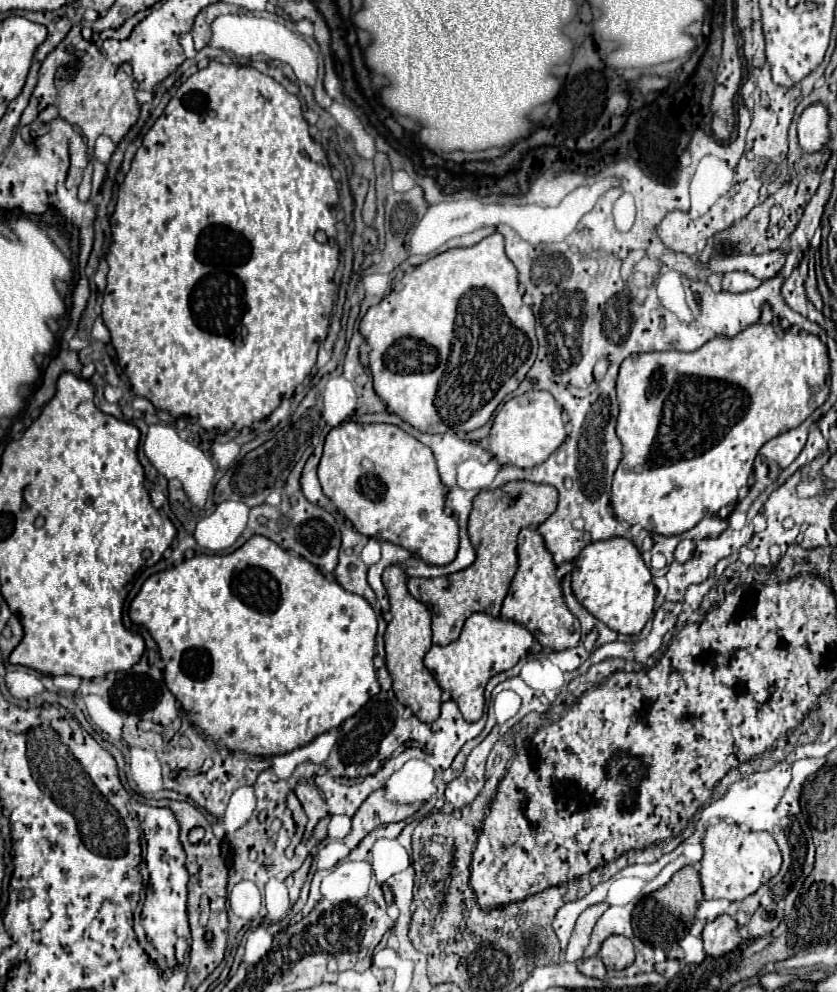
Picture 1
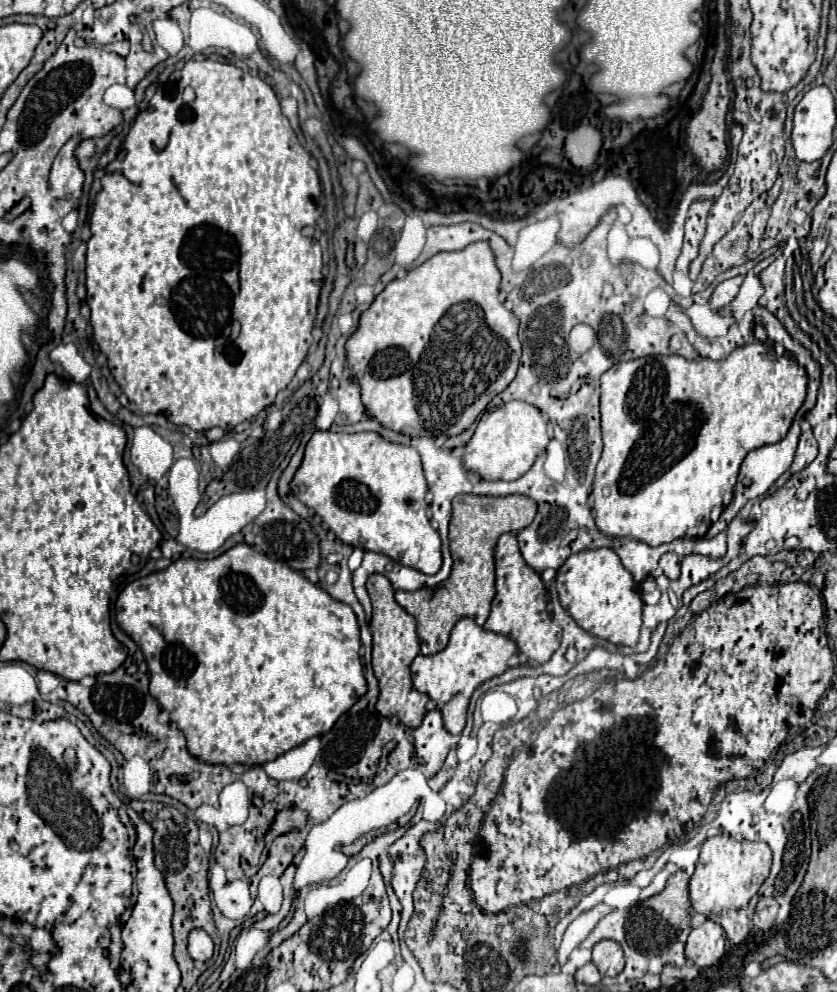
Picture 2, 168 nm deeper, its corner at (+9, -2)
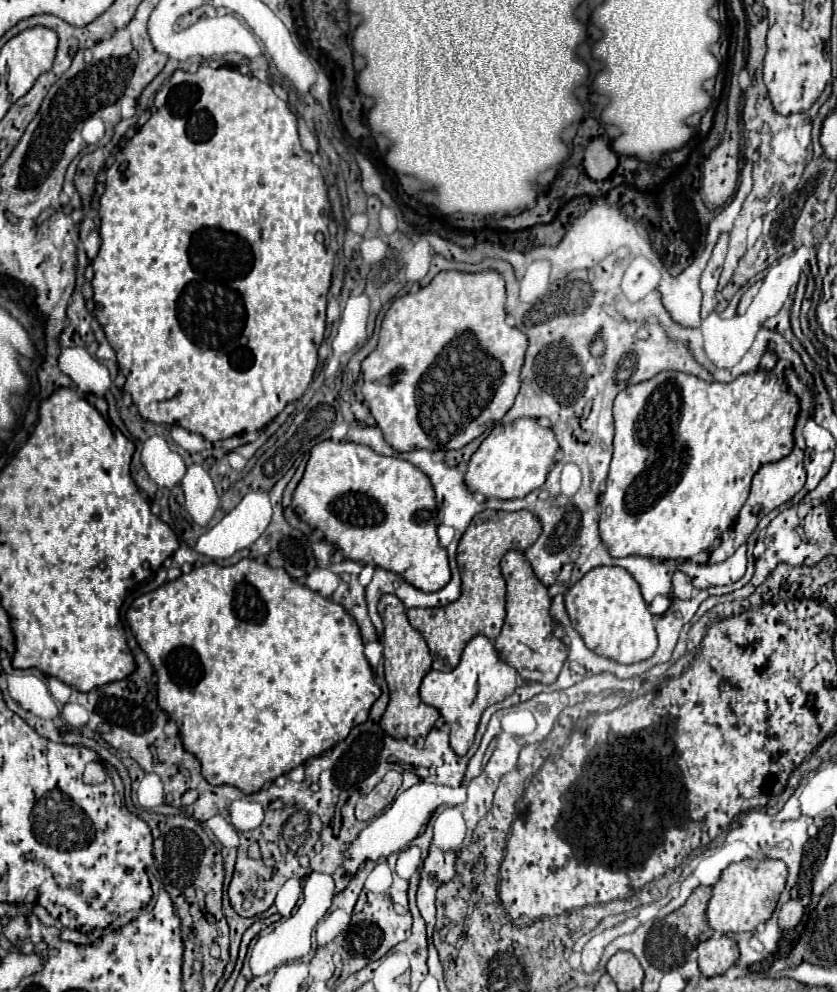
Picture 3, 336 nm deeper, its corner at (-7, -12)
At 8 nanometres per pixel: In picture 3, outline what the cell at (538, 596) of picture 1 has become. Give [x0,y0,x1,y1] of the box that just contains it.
[494,551,568,683]

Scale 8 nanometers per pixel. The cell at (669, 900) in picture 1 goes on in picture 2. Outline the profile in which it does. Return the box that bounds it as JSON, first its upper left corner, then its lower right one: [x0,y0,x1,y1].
[626,871,692,955]

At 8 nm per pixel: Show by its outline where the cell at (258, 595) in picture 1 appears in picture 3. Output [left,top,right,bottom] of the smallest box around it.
[126,559,380,793]

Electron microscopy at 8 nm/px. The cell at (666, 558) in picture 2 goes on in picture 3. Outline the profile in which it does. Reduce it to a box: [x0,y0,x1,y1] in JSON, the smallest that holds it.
[672,571,692,599]

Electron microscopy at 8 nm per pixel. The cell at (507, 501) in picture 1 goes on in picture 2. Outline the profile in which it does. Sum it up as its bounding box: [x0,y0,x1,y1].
[396,495,536,655]

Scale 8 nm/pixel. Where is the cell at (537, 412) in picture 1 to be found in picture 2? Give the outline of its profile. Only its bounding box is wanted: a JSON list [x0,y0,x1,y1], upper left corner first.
[462,401,548,481]

